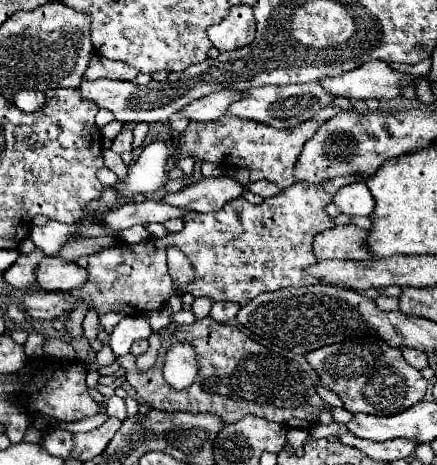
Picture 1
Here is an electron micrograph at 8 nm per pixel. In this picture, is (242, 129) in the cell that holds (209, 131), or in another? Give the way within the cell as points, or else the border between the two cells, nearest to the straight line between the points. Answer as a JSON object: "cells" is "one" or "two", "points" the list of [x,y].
{"cells":"one","points":[[231,127]]}

